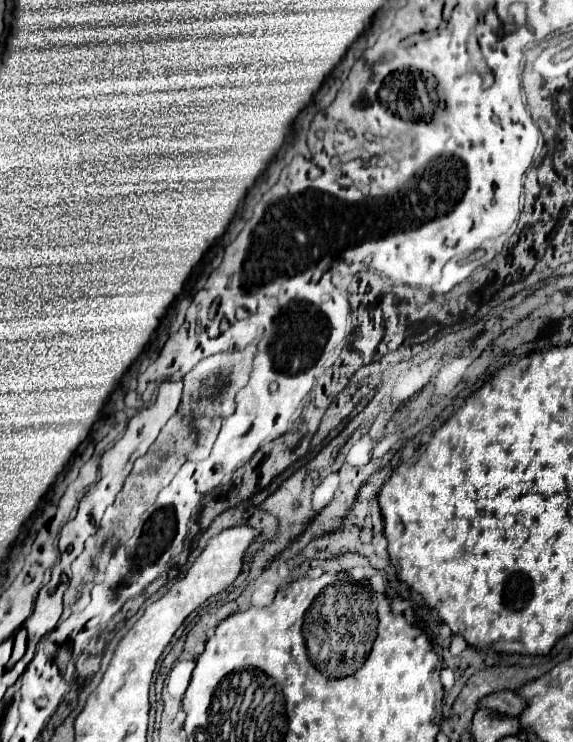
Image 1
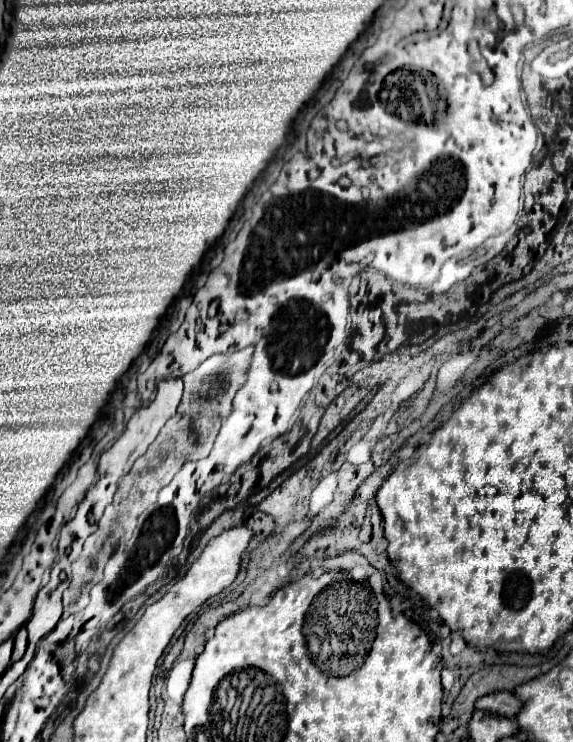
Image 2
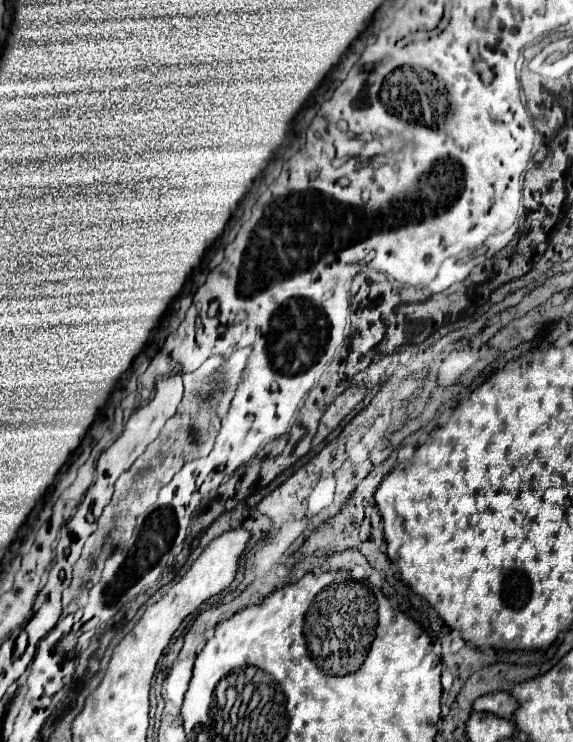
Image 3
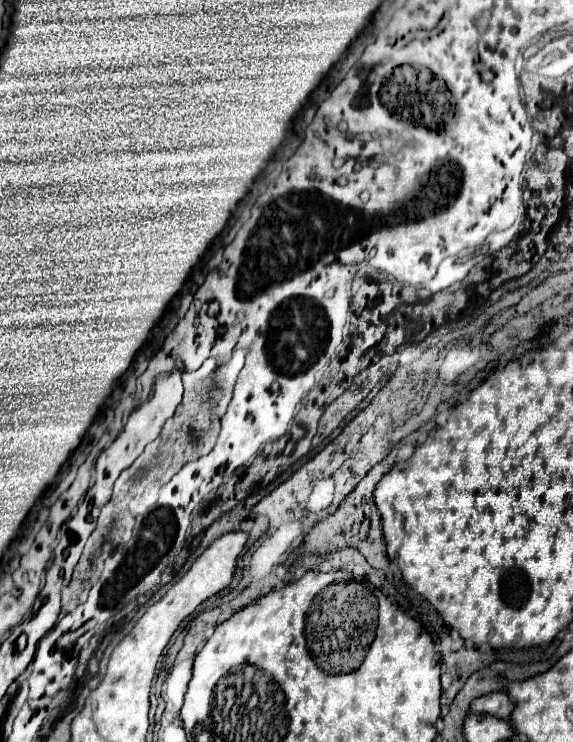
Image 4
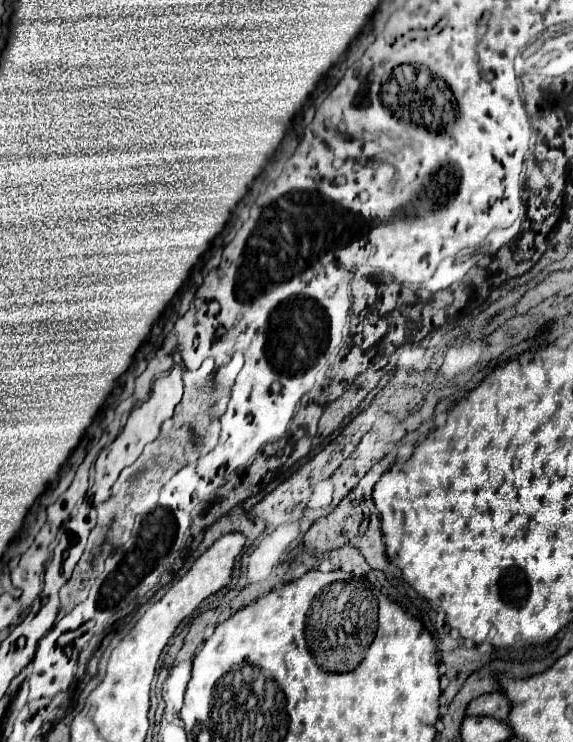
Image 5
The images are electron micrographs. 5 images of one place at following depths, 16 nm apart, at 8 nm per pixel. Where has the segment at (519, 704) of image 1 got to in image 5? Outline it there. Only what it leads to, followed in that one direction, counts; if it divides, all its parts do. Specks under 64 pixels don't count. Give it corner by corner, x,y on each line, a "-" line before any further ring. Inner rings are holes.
502,692
478,696
468,706
468,716
494,716
496,720
506,720
508,712
510,712
510,700

